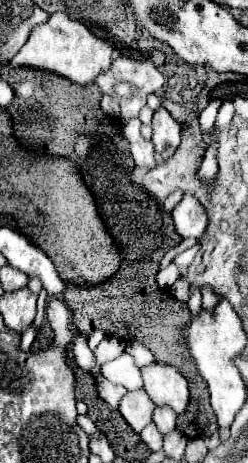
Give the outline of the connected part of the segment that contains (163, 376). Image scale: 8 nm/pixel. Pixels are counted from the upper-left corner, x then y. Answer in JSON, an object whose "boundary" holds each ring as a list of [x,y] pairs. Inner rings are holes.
{"boundary":[[[151,364],[141,370],[145,390],[155,406],[169,406],[177,416],[183,416],[189,408],[187,380],[171,366]]]}

